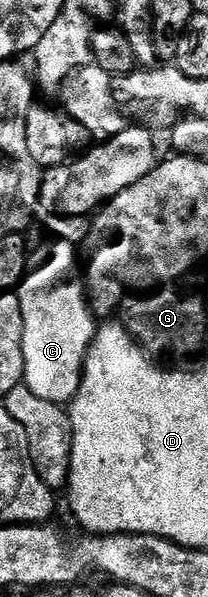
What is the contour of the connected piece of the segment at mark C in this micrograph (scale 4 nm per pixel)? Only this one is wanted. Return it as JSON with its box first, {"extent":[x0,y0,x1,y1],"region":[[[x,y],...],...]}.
{"extent":[16,240,96,407],"region":[[[46,240],[39,250],[29,255],[26,264],[26,275],[22,277],[22,285],[17,287],[16,290],[18,299],[20,300],[20,312],[24,316],[24,384],[28,388],[32,388],[32,392],[36,392],[36,396],[41,396],[43,400],[48,400],[52,404],[61,407],[65,407],[67,404],[74,401],[76,392],[82,383],[82,369],[86,363],[86,353],[96,333],[96,319],[94,315],[90,313],[90,303],[86,297],[84,278],[80,273],[80,258],[78,262],[78,254],[76,251],[78,251],[76,246],[70,242]]]}

